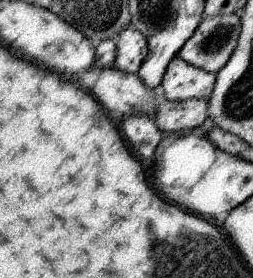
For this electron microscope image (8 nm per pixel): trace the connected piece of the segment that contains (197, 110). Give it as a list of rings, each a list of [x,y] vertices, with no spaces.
[[[188,99],[182,102],[166,100],[164,103],[156,103],[157,127],[160,132],[182,133],[208,126],[209,101],[207,99]]]

